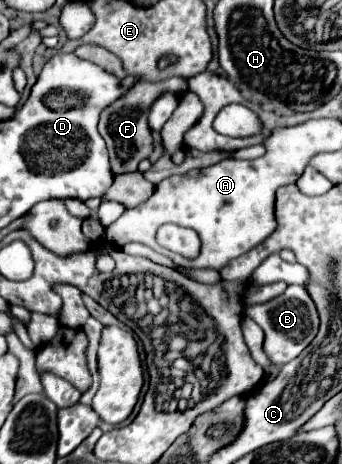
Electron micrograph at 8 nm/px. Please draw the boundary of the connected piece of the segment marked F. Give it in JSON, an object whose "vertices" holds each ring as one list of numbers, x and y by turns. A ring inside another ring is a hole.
{"vertices":[[172,76,172,78,160,80,160,82,138,82,136,86,132,86,132,90,126,96,122,96,114,104,110,104,100,114,98,132,106,140,106,146,108,146,108,152,110,152,110,162,112,162,112,172,114,174,134,172,136,166,138,166,138,162,150,156,150,152,152,152,152,136,148,132,148,110,150,110,152,102,162,92,166,92,166,90,184,94,188,90,186,88,186,80,182,76]]}

